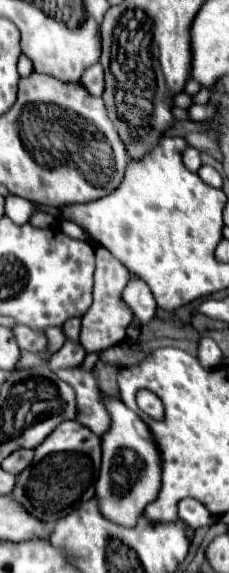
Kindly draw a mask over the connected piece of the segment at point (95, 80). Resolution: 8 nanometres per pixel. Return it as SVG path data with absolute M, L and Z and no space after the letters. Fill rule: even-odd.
M100 63L92 65L90 69L84 71L84 75L80 77L80 83L84 85L84 89L90 93L90 95L96 95L100 97L102 95L102 89L104 89L104 69Z

